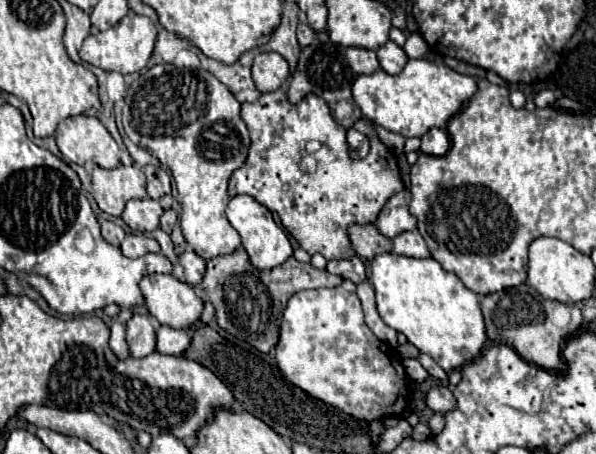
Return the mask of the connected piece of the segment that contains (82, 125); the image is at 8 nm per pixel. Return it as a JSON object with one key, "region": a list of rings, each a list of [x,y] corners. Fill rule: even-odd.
{"region":[[[78,115],[64,119],[56,129],[56,143],[62,157],[78,165],[92,161],[98,167],[112,169],[120,163],[120,147],[96,117]]]}

